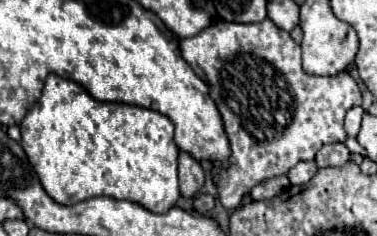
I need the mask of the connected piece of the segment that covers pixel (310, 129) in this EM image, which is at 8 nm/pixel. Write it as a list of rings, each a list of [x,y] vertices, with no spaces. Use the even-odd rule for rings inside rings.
[[[269,18],[257,24],[217,20],[197,36],[183,38],[179,42],[179,50],[193,72],[197,72],[207,82],[209,96],[223,118],[231,146],[231,156],[227,158],[229,166],[213,162],[211,176],[219,192],[219,202],[229,212],[243,204],[243,198],[249,196],[253,186],[261,184],[263,180],[287,174],[301,160],[313,160],[317,150],[325,144],[345,142],[345,112],[353,106],[361,106],[361,90],[347,72],[341,72],[333,78],[305,74],[301,68],[301,46]]]

